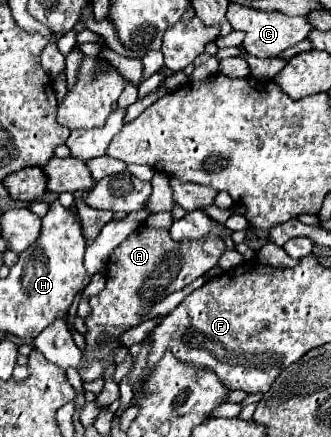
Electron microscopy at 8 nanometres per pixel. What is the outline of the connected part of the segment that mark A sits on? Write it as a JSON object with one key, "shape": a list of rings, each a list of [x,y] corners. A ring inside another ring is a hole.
{"shape":[[[141,226],[129,234],[111,254],[111,258],[117,258],[117,262],[107,264],[105,288],[91,298],[91,314],[85,318],[87,332],[83,350],[83,360],[87,366],[79,368],[81,382],[101,378],[105,368],[115,362],[113,352],[123,348],[119,336],[125,330],[139,326],[151,308],[165,296],[185,288],[207,270],[211,270],[219,262],[225,248],[225,242],[217,236],[175,242],[167,230],[155,230],[147,226]]]}

